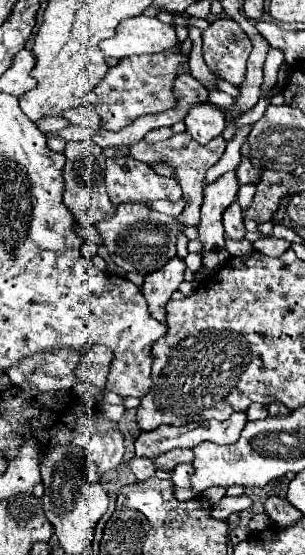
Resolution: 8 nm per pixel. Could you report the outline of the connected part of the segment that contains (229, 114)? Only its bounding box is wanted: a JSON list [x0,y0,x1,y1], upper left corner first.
[225,17,270,125]

